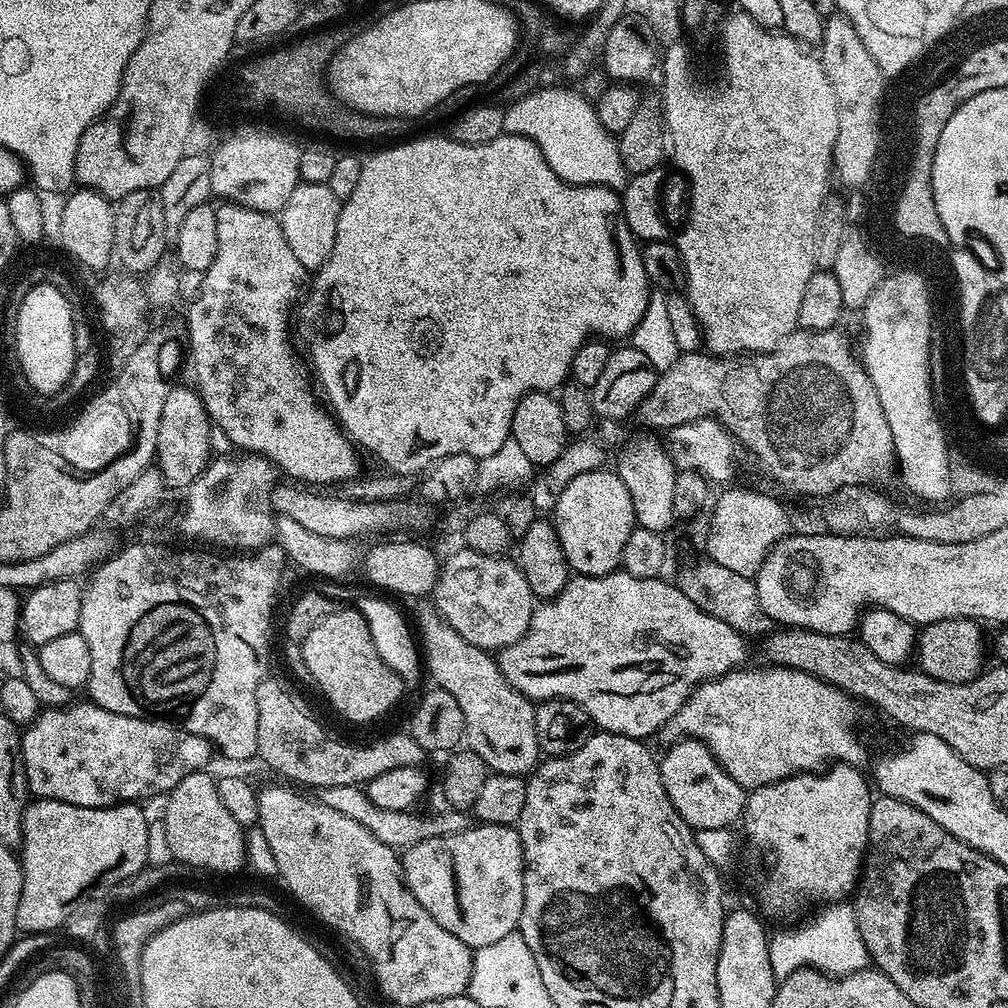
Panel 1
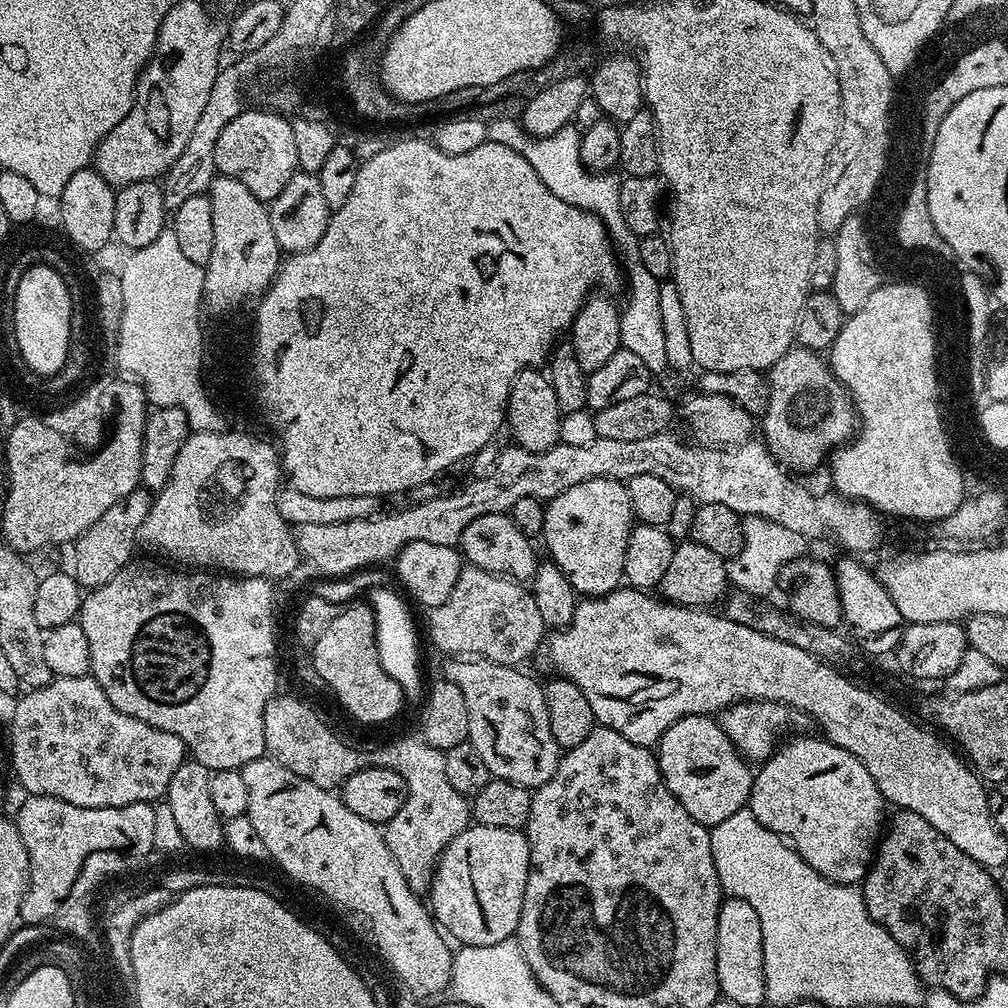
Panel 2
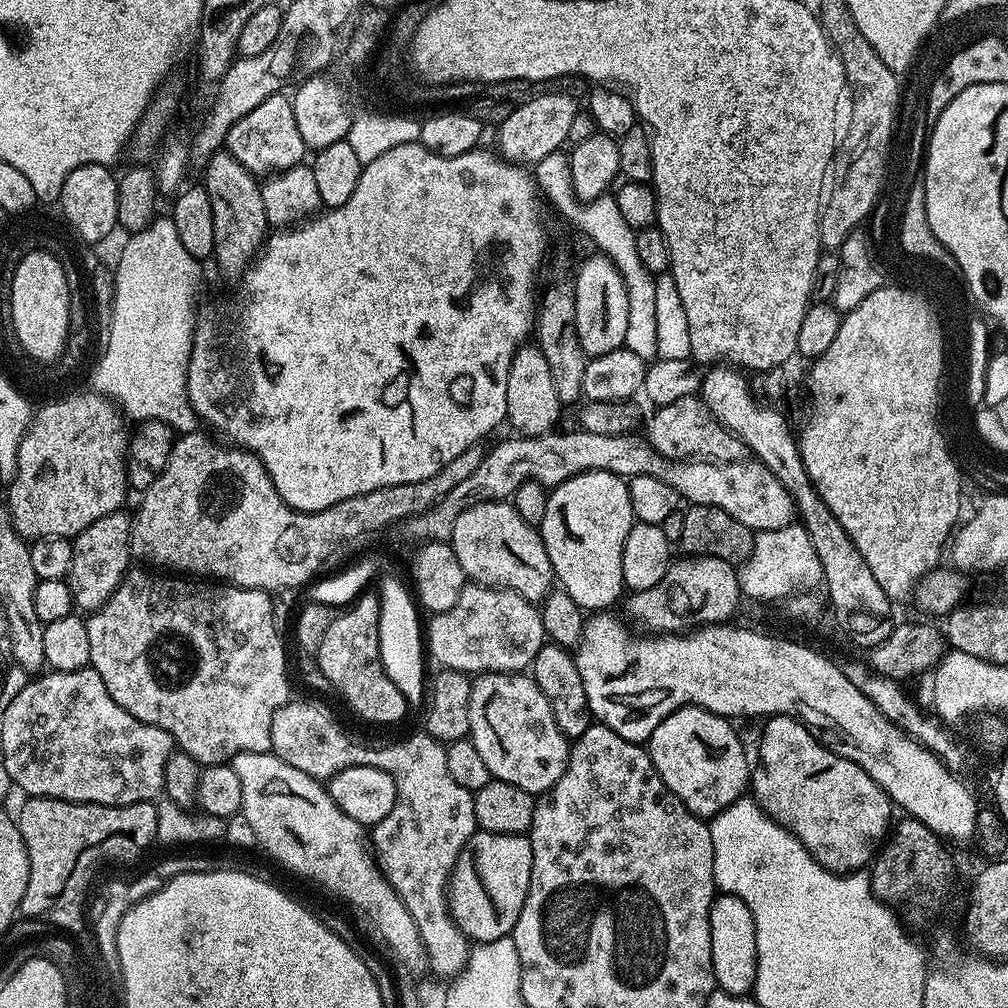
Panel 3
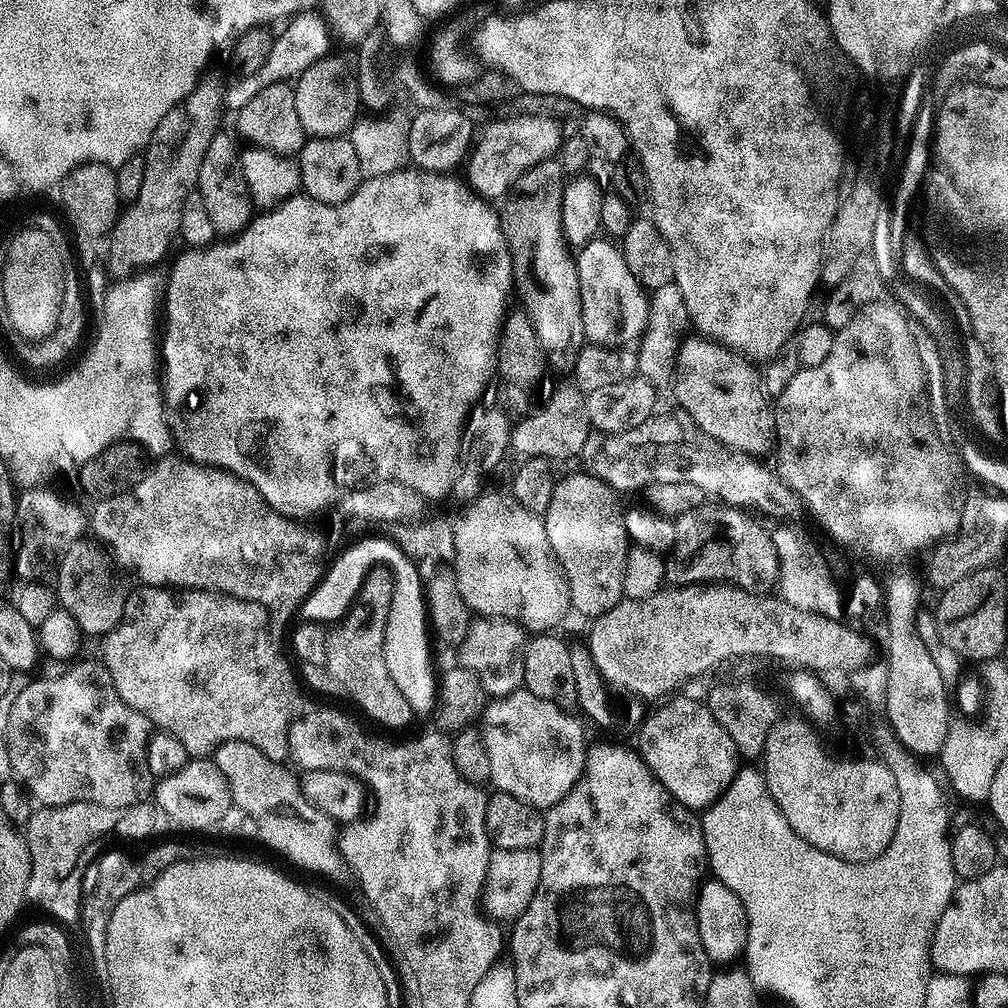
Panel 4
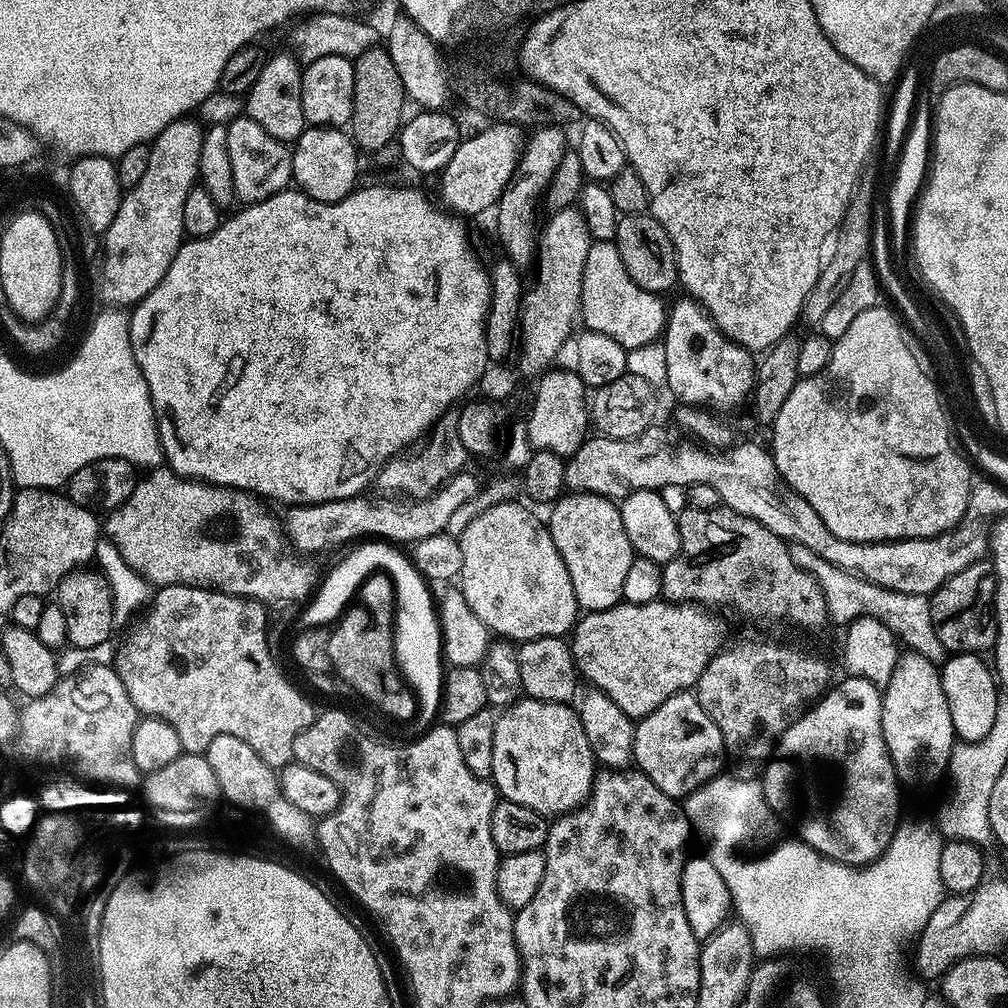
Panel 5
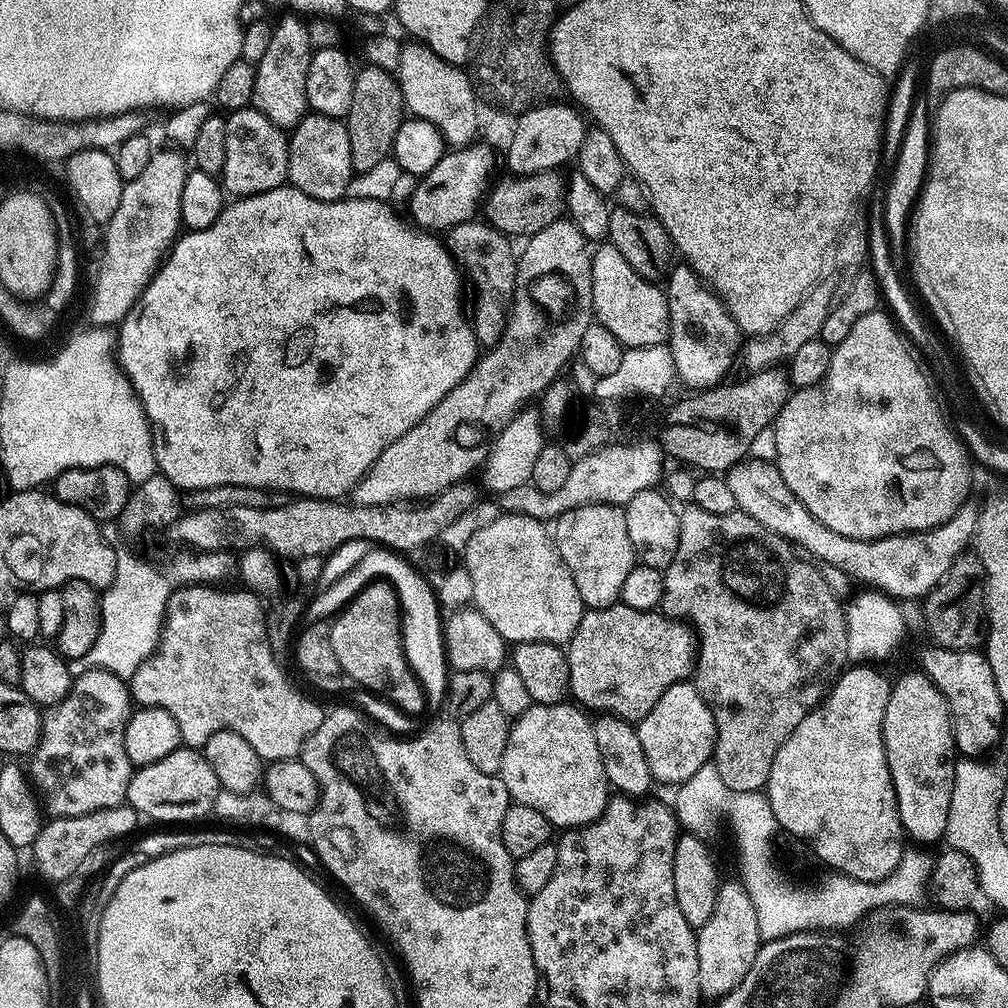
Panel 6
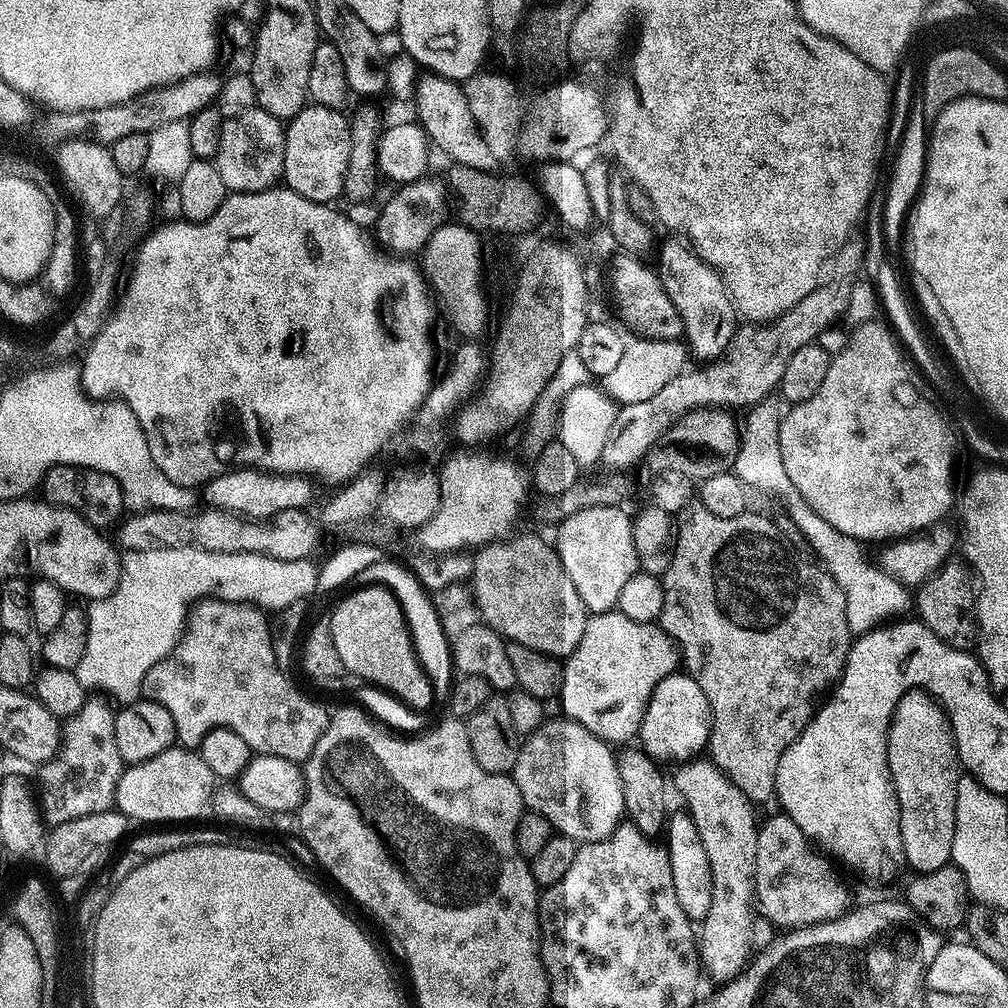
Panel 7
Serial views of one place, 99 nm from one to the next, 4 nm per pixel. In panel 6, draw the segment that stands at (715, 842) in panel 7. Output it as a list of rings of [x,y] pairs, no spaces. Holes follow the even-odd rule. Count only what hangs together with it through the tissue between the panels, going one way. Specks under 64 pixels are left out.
[[[739,882],[721,883],[714,914],[696,932],[698,946],[698,986],[705,1001],[715,1002],[730,994],[746,978],[761,946],[758,914],[754,902]]]

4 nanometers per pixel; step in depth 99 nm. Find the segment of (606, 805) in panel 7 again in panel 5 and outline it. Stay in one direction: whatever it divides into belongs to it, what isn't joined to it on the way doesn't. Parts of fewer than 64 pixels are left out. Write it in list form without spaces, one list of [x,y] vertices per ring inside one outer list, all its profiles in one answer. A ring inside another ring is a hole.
[[[520,698],[497,715],[491,781],[503,799],[518,802],[518,806],[530,806],[530,810],[538,810],[546,818],[555,818],[579,808],[587,800],[592,793],[592,781],[596,779],[597,771],[596,758],[590,750],[590,742],[586,742],[586,730],[582,730],[575,707]]]

